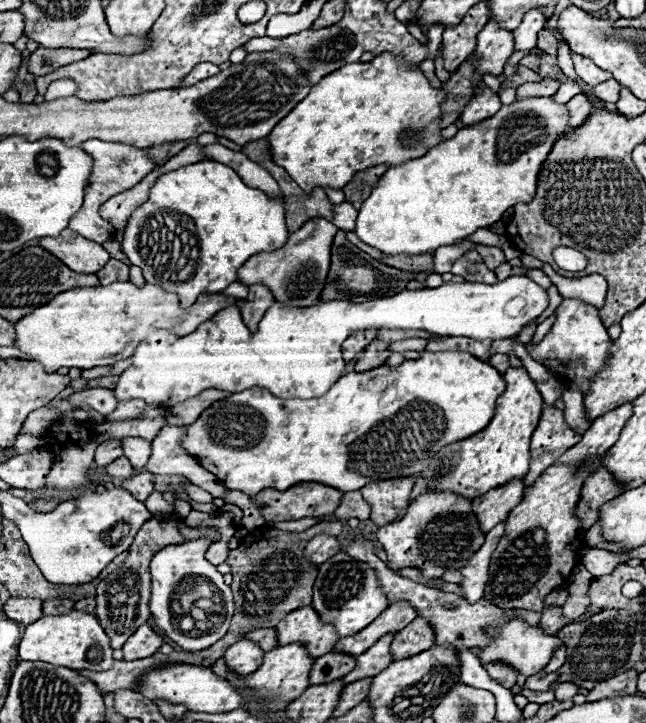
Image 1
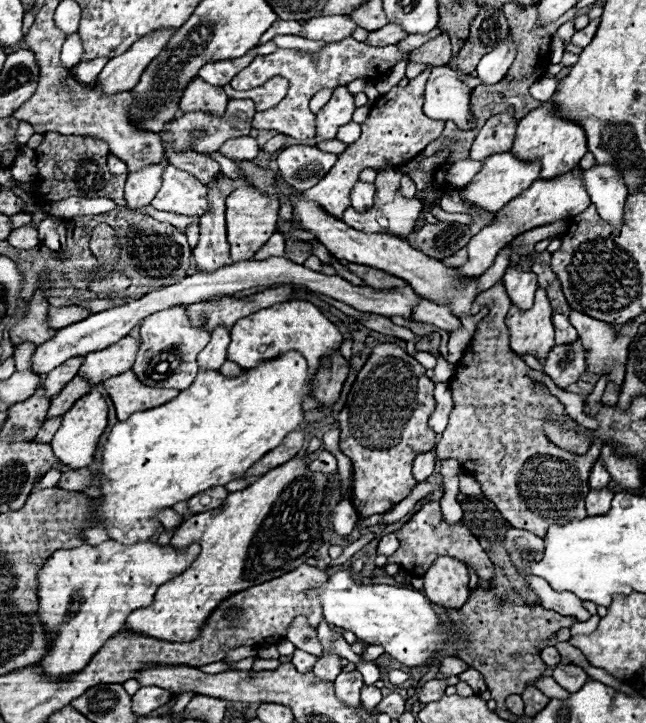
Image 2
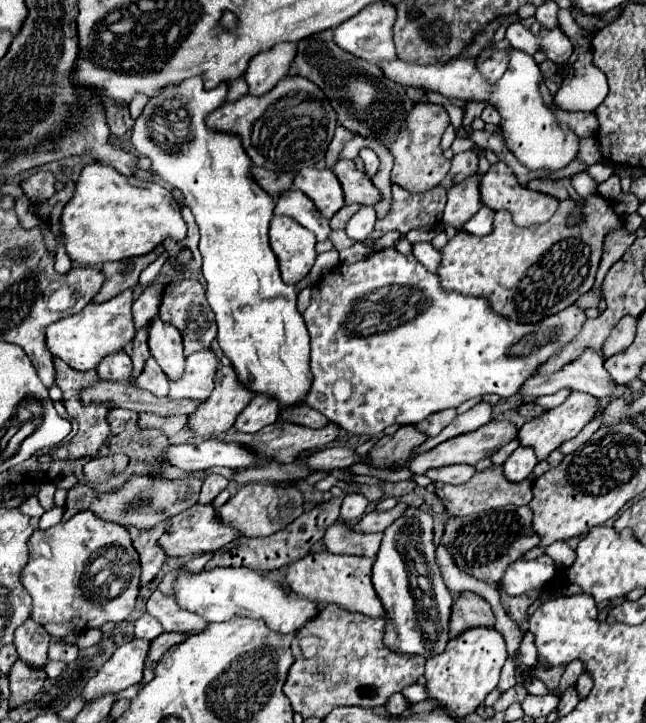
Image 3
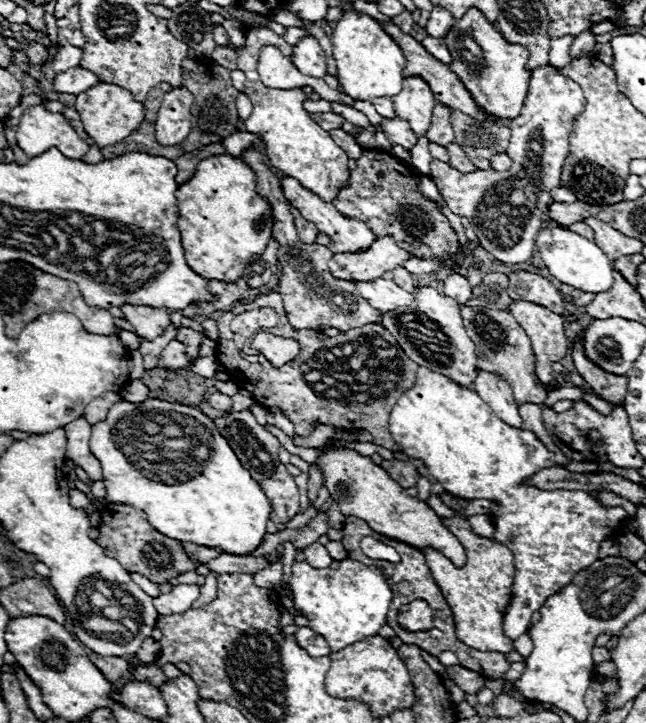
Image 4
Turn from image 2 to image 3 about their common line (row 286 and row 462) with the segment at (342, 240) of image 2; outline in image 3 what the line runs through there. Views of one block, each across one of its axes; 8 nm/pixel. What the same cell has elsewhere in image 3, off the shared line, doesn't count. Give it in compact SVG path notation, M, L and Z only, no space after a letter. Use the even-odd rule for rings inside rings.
M492 420L488 426L478 428L476 432L464 434L464 436L456 436L452 440L446 440L444 444L438 444L436 448L432 448L432 452L420 454L416 456L416 460L412 460L410 470L414 474L424 474L430 468L440 468L440 466L450 466L450 464L476 464L482 458L490 458L494 452L498 452L504 444L508 444L510 440L514 440L518 436L518 426L508 422L508 420Z

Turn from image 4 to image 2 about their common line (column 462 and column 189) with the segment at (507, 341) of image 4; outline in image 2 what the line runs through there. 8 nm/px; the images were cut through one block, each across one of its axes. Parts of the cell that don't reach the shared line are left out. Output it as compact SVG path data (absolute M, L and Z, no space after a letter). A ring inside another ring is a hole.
M280 286L280 288L268 288L258 294L250 294L242 300L236 298L222 298L222 300L206 300L196 302L188 306L188 320L192 326L204 326L208 332L212 332L216 326L224 326L228 332L240 318L246 318L248 314L268 308L272 304L290 300L292 288Z

